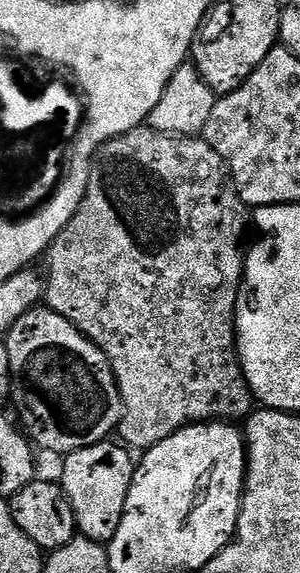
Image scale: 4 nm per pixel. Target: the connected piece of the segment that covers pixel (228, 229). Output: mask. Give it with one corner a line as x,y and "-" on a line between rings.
143,124
137,126
135,130
130,130
124,136
113,138
112,141
106,142
98,147
97,154
93,155
92,165
90,168
90,183
86,189
84,200
80,204
80,208
76,212
76,216
72,216
72,220
68,220
68,224
64,228
64,232
60,232
60,236
51,242
44,255
44,263
46,262
46,270
44,269
44,302
51,310
55,310
60,316
64,316
64,320
68,320
75,328
81,332
88,341
94,342
95,345
102,350
104,356
110,361
110,367
114,373
114,379
118,385
118,391
122,397
122,421
116,431
117,437
121,439
127,447
133,448
138,452
145,452
153,448
156,444
160,444
164,440
168,440
168,436
172,436
176,432
180,432
189,426
197,426
200,422
229,422
237,423
239,420
245,419
247,415
255,409
256,399
250,392
250,386
246,382
246,376
242,373
242,368
238,360
238,347
236,345
236,327
234,325
234,310
238,307
238,289
242,287
242,270
246,267
246,255
248,241
246,242
246,229
251,229
252,214
248,207
240,200
240,196
234,187
234,180
230,176
229,170
226,169
226,162
217,152
206,142
205,137
195,136
193,138
175,138
173,134
161,134
155,130
151,130
149,125

